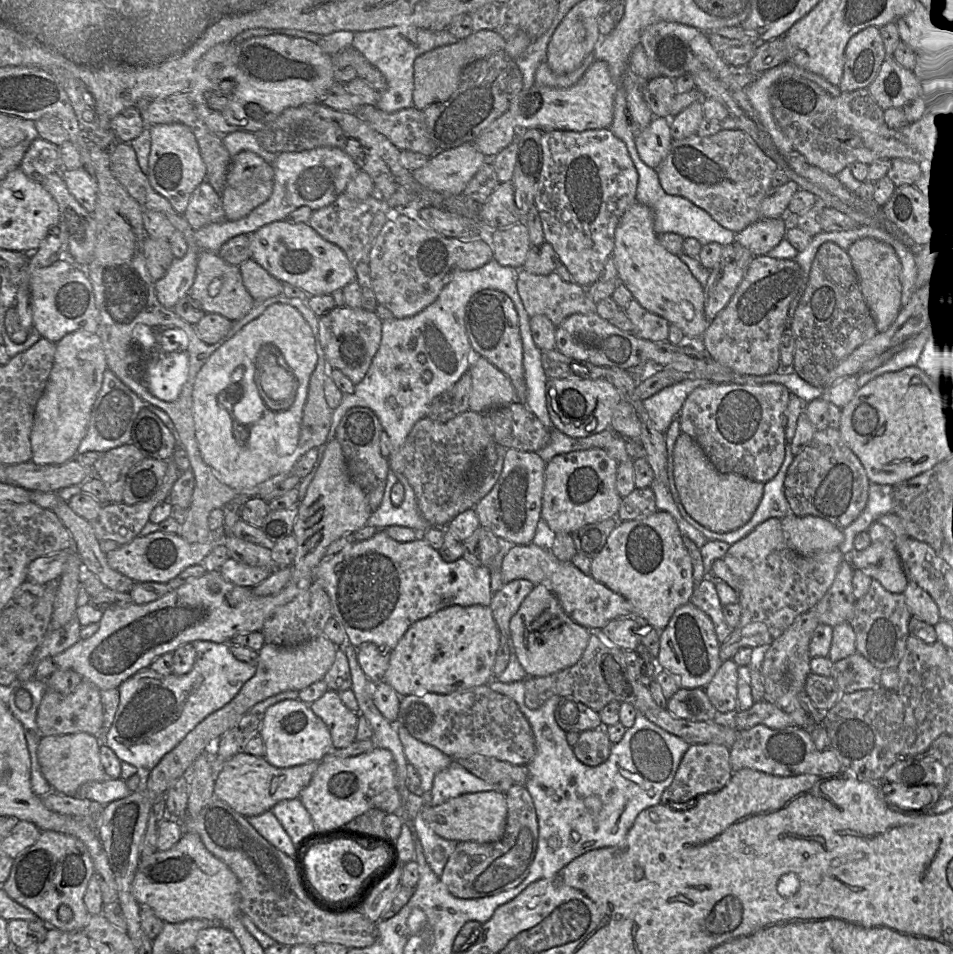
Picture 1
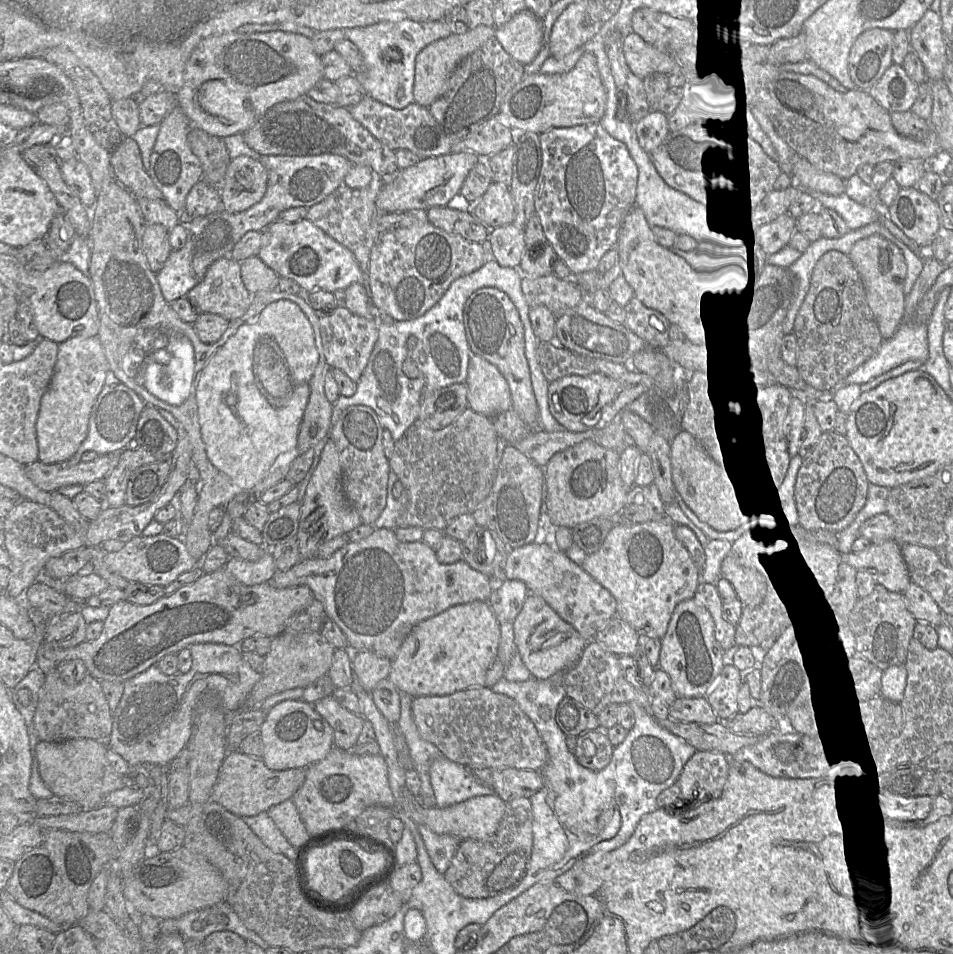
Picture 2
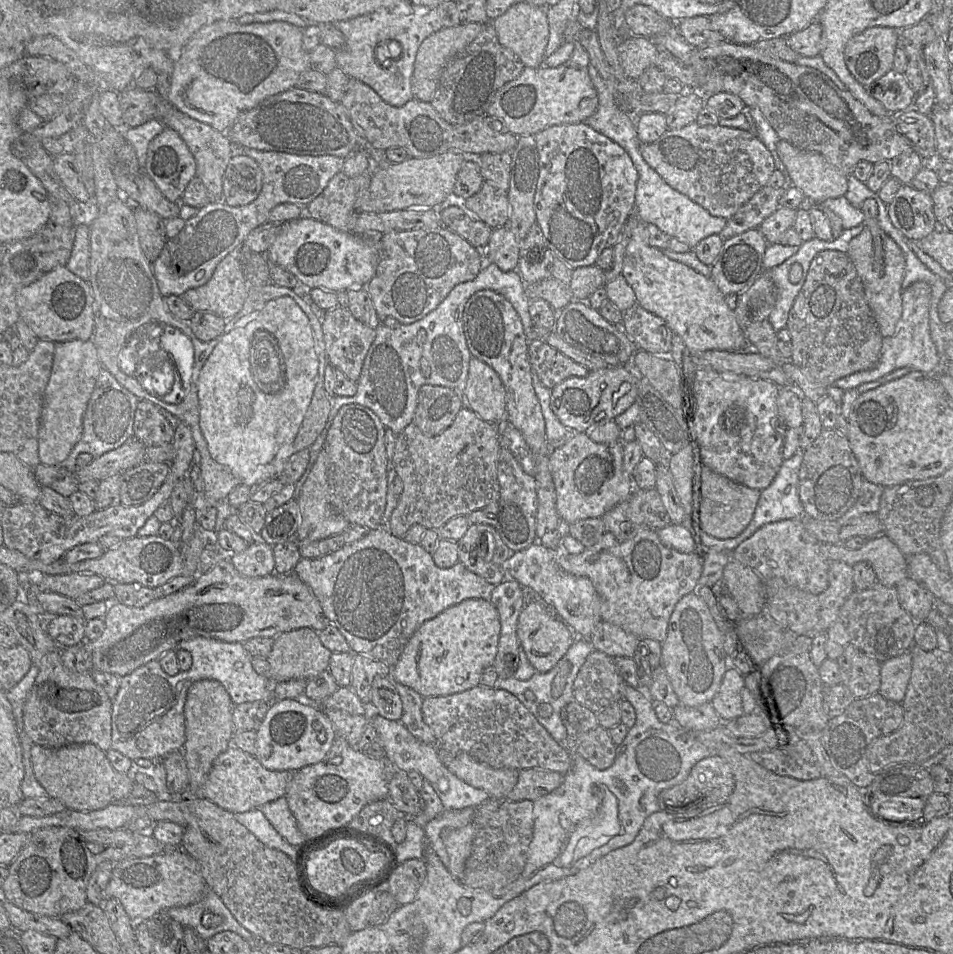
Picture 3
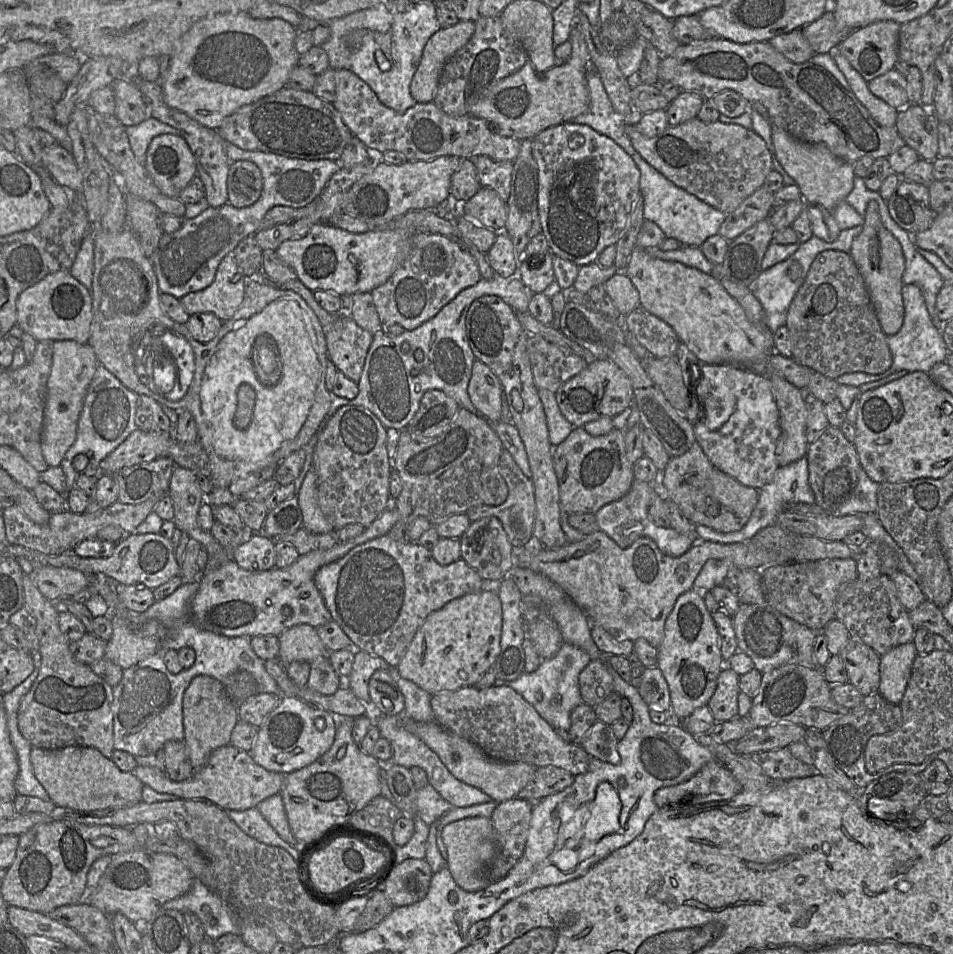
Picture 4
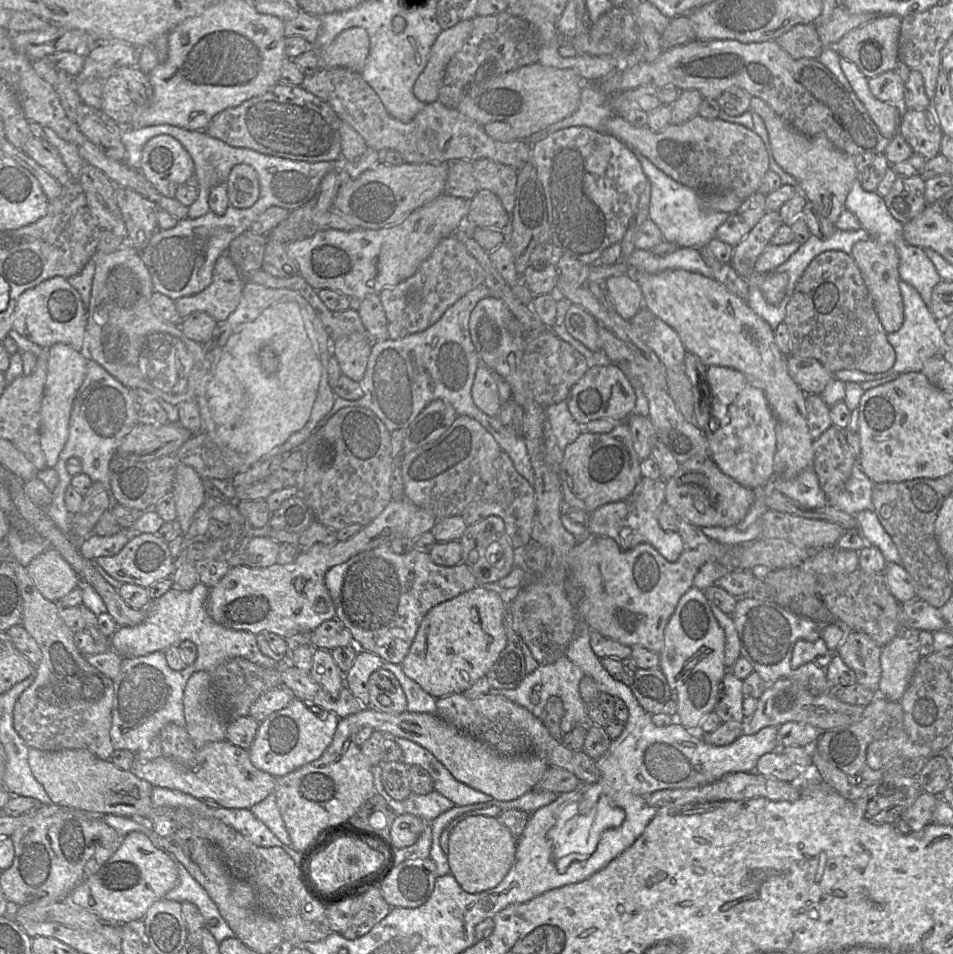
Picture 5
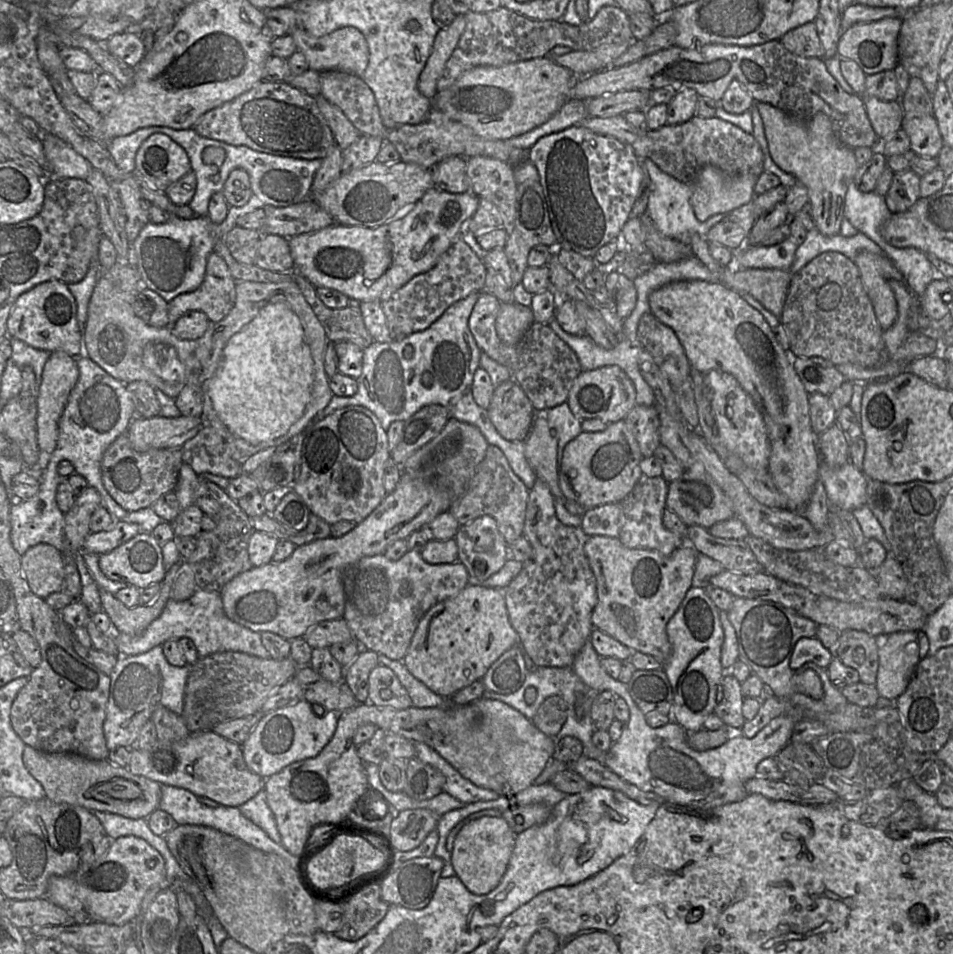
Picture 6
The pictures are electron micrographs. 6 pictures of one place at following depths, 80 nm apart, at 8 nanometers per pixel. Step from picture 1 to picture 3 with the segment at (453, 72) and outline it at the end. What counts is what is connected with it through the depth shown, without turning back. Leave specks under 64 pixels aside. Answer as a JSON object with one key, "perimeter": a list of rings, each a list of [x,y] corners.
{"perimeter":[[[461,23],[455,27],[443,27],[422,42],[416,54],[414,72],[411,79],[411,91],[414,99],[431,103],[447,63],[474,41],[483,30],[483,26],[484,24],[481,23]]]}

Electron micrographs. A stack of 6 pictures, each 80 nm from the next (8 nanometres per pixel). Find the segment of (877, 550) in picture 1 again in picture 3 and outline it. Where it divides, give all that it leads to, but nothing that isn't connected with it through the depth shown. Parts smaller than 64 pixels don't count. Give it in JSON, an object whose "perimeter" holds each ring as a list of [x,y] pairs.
{"perimeter":[[[885,534],[870,538],[857,550],[851,550],[845,546],[845,542],[841,542],[821,544],[821,552],[828,560],[843,561],[851,566],[861,561],[870,563],[877,581],[887,587],[896,587],[909,577],[907,557]]]}

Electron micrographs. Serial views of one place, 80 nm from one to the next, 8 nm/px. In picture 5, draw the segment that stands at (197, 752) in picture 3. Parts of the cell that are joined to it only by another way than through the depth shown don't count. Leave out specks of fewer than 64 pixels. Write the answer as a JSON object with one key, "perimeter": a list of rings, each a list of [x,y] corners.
{"perimeter":[[[206,671],[194,672],[183,695],[185,729],[197,750],[207,743],[226,740],[228,722],[215,701],[211,677]]]}

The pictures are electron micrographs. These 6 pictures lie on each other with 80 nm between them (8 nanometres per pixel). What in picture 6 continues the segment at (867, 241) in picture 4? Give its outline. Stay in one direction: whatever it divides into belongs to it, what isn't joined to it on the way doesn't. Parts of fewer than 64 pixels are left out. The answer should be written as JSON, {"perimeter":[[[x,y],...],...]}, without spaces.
{"perimeter":[[[860,252],[854,259],[863,286],[872,302],[882,329],[890,329],[898,318],[898,307],[888,279],[903,281],[902,274],[885,254]]]}

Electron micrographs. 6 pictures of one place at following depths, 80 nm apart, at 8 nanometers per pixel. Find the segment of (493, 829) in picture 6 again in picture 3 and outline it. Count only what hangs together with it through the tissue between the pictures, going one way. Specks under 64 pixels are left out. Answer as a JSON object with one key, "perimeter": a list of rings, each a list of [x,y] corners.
{"perimeter":[[[470,822],[461,828],[444,829],[441,837],[449,855],[448,870],[451,875],[461,881],[465,862],[471,853],[472,843],[478,826]]]}

